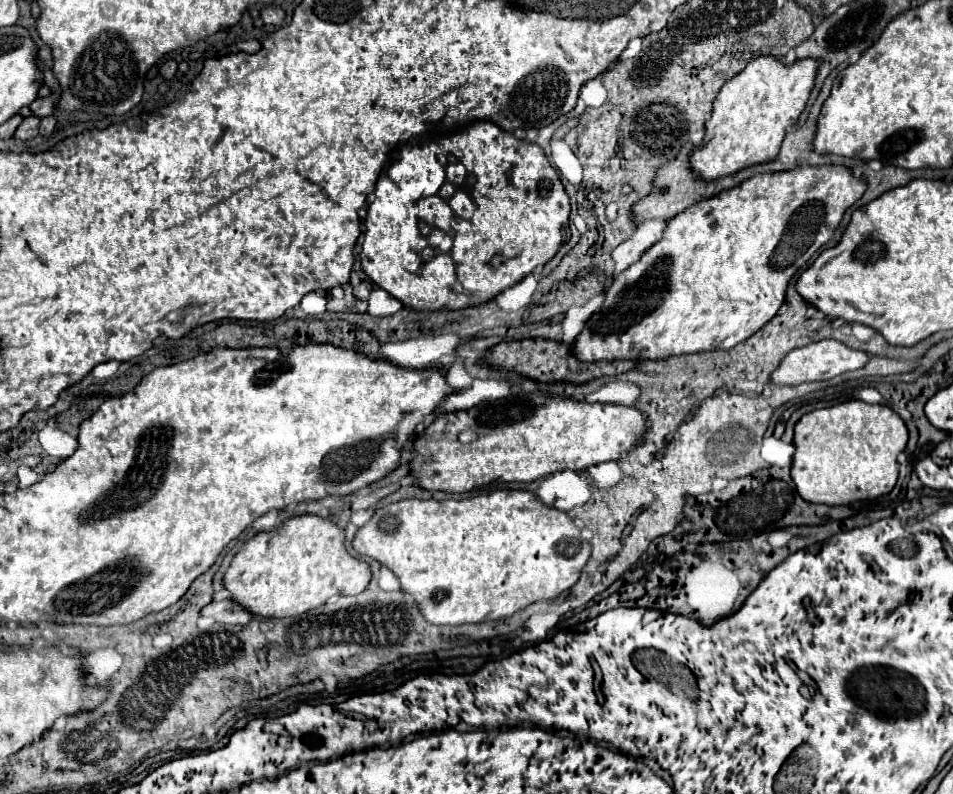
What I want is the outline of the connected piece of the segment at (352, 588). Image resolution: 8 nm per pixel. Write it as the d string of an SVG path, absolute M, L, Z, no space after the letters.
M304 514L304 516L294 516L282 524L278 530L270 532L258 532L252 536L232 558L222 584L230 592L230 600L240 604L242 608L250 610L252 616L262 616L262 618L288 618L288 616L300 616L312 608L322 606L330 596L336 594L360 594L368 586L372 578L370 566L362 560L356 560L348 554L344 548L344 530L338 528L336 524L314 516L314 514Z

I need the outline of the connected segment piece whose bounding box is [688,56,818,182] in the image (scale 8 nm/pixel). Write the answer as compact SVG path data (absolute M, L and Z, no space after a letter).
M760 56L728 80L714 100L712 116L706 120L704 140L688 156L694 178L712 182L746 166L774 160L786 132L796 124L806 106L816 70L818 62L814 60L784 66L772 56Z

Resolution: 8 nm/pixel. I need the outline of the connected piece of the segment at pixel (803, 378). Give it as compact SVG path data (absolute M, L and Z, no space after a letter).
M820 340L820 342L812 342L808 346L796 348L792 352L788 352L780 366L770 374L770 382L776 386L798 386L804 382L816 382L816 380L830 380L838 374L850 372L850 370L858 370L866 364L868 354L848 348L846 344L838 342L838 340Z

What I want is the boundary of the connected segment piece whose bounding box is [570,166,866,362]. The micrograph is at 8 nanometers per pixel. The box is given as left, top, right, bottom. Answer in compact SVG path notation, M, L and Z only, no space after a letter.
M800 166L796 170L788 172L776 172L776 174L758 174L740 186L732 190L724 190L722 194L702 200L690 210L684 210L682 214L676 214L668 220L666 230L662 238L648 248L638 262L628 266L624 272L616 274L610 282L610 286L604 290L604 304L602 308L590 316L584 330L576 336L570 354L574 354L582 362L598 362L598 360L664 360L676 354L692 354L692 352L708 352L708 350L720 350L720 348L732 348L738 342L744 342L748 336L752 336L756 330L760 330L768 320L772 320L778 312L778 308L784 304L786 298L786 286L788 280L798 272L800 266L804 266L814 252L818 252L834 234L836 226L840 224L846 208L850 208L866 190L866 182L860 178L854 178L852 172L844 166Z

